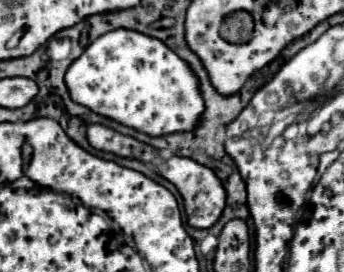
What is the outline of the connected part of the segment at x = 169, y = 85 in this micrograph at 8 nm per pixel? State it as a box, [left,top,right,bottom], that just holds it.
[64,28,205,136]

